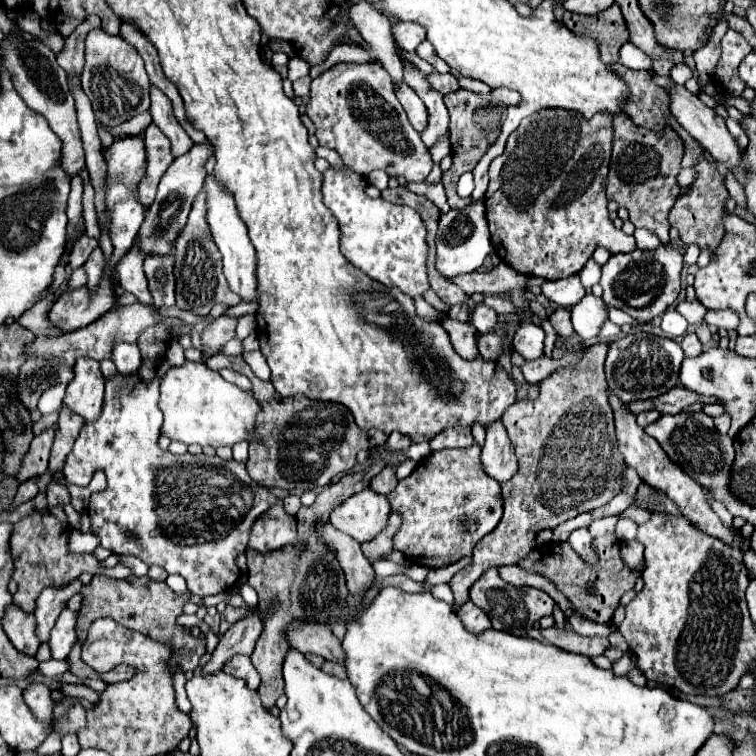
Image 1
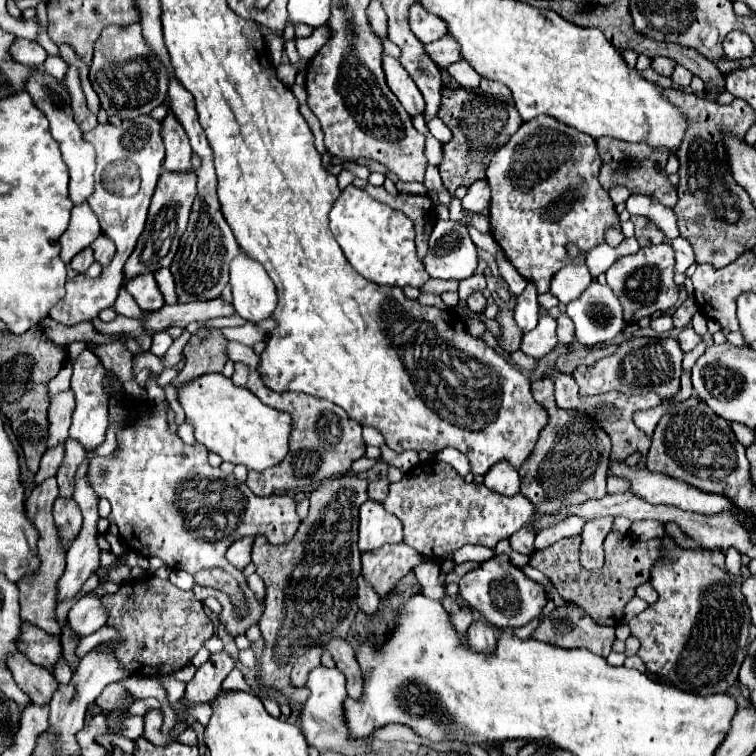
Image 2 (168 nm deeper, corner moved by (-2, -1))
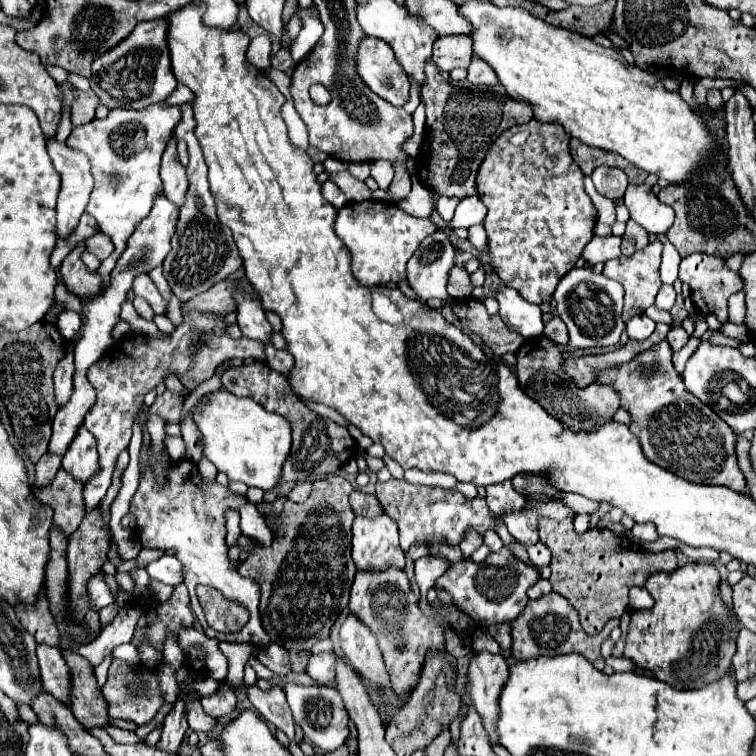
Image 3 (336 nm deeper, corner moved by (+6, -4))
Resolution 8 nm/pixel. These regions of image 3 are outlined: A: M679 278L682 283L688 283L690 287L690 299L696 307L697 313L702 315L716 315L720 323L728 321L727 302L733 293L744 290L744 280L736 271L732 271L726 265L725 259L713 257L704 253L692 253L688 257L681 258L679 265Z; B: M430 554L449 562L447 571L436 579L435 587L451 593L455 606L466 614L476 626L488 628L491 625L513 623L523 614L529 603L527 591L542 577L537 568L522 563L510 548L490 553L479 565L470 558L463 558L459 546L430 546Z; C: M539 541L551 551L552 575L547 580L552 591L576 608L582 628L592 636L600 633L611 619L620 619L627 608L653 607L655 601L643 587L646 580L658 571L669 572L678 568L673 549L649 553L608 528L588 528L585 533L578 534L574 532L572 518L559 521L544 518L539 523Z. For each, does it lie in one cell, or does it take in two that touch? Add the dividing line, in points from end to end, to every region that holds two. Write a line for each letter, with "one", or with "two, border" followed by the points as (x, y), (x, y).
A: one
B: one
C: two, border (642, 586), (633, 586), (628, 591), (629, 607)

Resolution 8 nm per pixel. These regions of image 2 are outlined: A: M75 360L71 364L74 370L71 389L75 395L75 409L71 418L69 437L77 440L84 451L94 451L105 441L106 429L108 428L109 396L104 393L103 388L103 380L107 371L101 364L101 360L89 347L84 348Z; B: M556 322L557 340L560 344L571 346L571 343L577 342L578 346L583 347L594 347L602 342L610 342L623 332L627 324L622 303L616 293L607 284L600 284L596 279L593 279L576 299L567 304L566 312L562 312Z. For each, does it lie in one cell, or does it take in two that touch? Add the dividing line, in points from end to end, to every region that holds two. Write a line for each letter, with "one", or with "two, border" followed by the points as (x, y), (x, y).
A: one
B: two, border (565, 312), (574, 325), (574, 339), (576, 341)

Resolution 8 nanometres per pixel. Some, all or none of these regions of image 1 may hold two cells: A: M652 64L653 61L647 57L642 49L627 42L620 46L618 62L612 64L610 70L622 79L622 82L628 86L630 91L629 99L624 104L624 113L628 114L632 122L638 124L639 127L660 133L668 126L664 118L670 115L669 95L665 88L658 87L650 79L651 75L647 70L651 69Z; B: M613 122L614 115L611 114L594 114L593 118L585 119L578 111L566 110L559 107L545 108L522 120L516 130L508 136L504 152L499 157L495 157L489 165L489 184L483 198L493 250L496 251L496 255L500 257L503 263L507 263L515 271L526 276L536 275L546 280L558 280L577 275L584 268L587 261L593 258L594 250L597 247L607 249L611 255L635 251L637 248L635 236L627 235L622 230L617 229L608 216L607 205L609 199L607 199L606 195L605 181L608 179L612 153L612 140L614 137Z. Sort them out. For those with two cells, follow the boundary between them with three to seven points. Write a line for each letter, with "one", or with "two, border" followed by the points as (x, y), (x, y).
A: two, border (617, 64), (620, 63), (631, 68), (646, 70)
B: one

